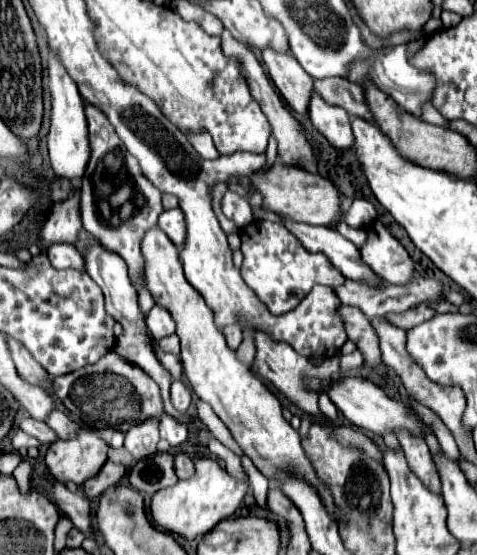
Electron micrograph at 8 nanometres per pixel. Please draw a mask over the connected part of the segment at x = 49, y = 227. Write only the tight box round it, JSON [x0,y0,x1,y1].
[40,197,82,249]

